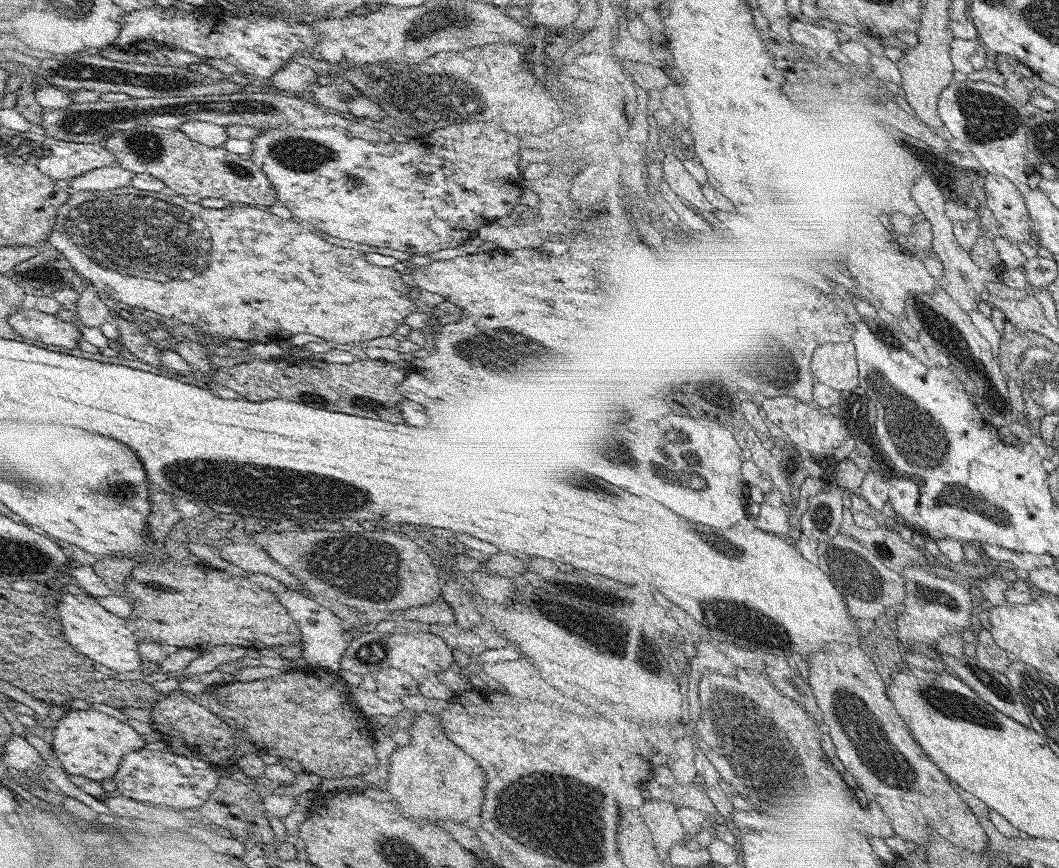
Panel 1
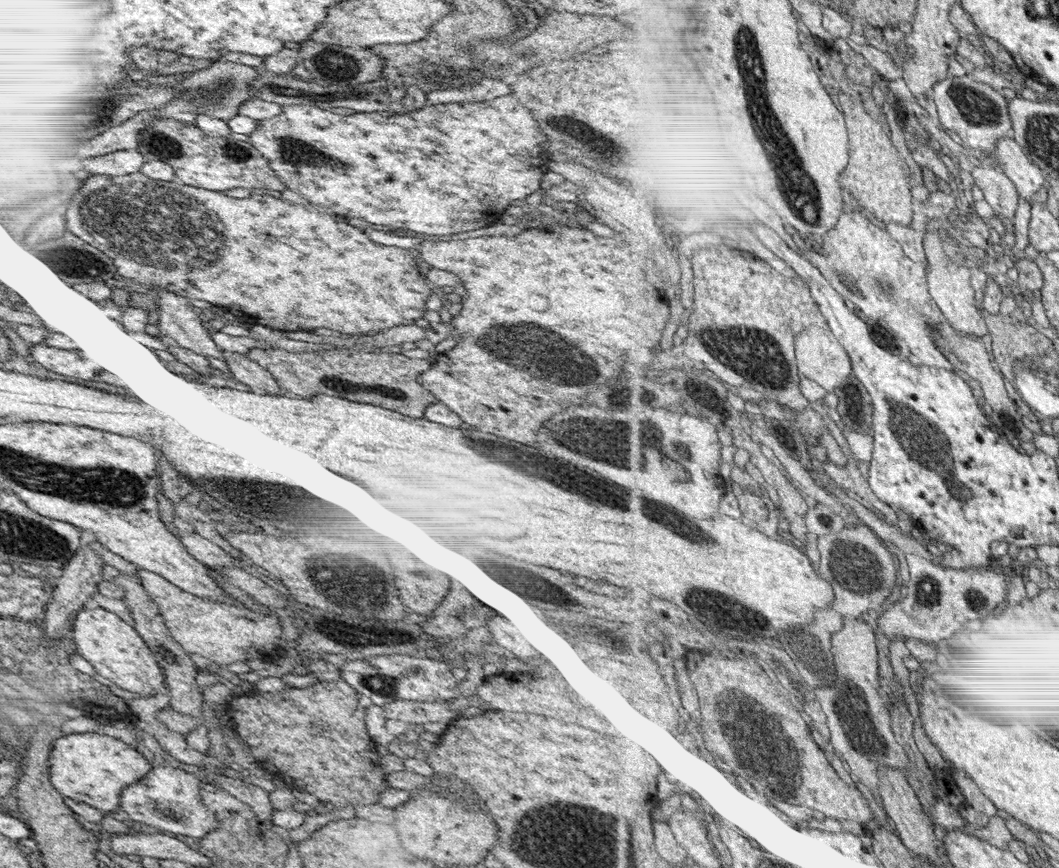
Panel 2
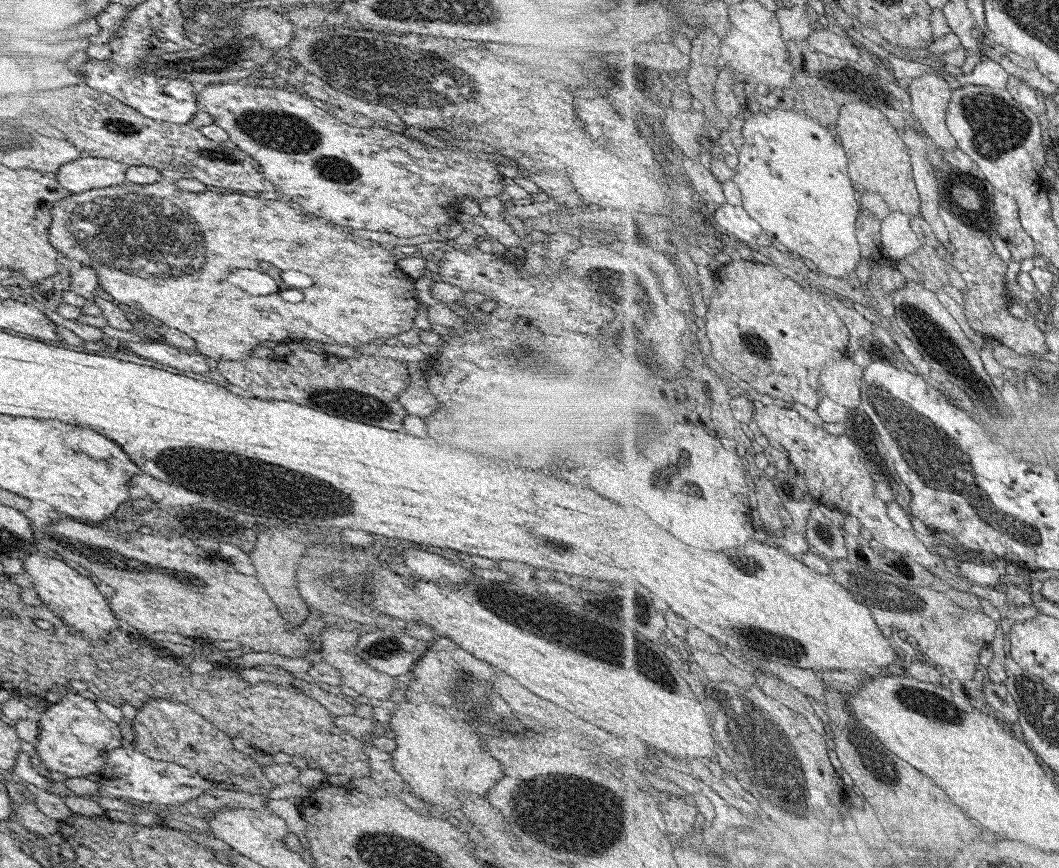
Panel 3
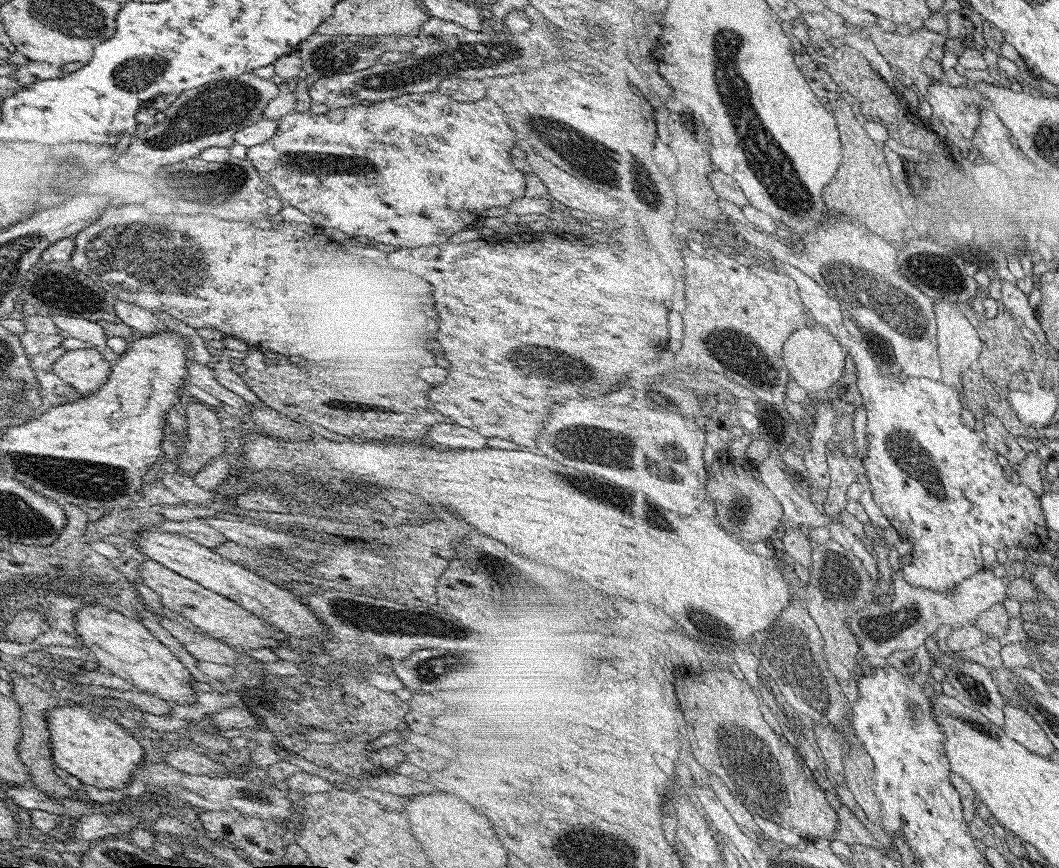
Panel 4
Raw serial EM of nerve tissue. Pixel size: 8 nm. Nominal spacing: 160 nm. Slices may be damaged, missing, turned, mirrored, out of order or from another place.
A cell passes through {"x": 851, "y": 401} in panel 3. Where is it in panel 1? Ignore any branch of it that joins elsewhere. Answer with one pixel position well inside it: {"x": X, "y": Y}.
{"x": 836, "y": 364}

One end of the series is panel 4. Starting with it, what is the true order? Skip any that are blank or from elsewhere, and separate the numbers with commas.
4, 2, 1, 3

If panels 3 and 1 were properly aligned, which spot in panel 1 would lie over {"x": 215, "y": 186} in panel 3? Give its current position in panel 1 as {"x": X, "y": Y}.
{"x": 221, "y": 194}

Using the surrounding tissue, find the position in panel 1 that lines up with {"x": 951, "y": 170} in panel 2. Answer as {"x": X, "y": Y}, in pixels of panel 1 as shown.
{"x": 953, "y": 172}

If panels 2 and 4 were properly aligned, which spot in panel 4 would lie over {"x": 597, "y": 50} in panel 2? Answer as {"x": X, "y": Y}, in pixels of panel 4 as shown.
{"x": 572, "y": 60}

